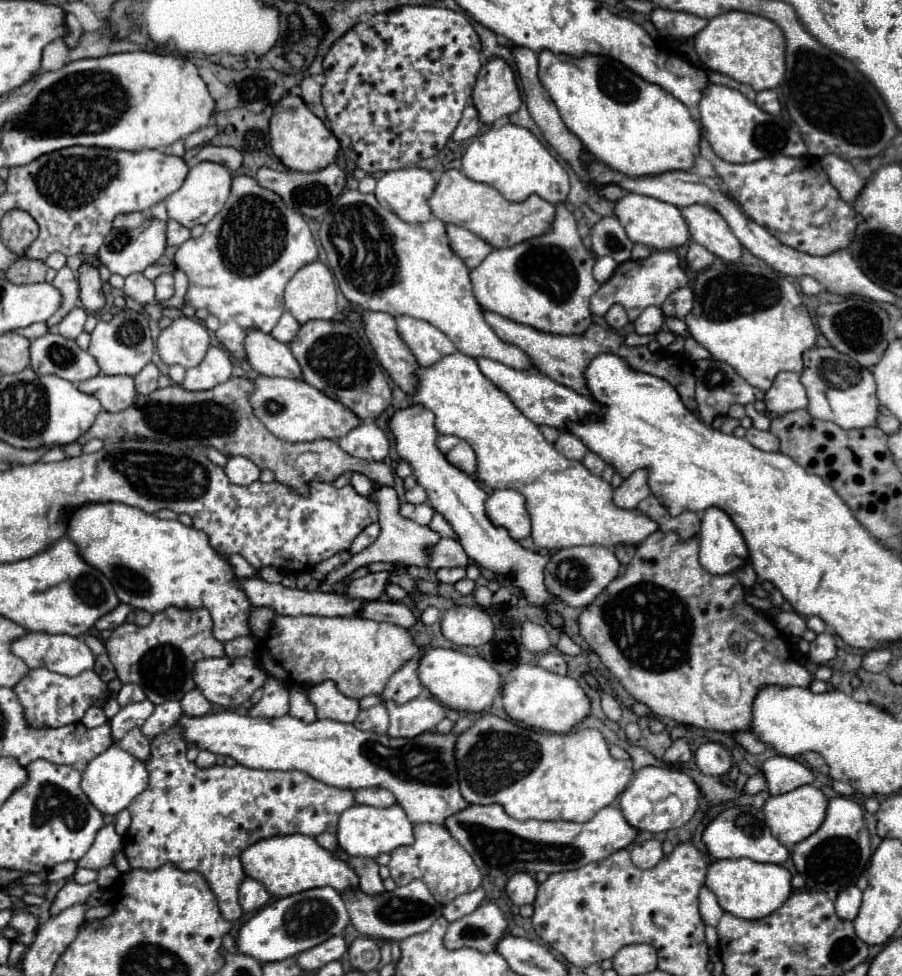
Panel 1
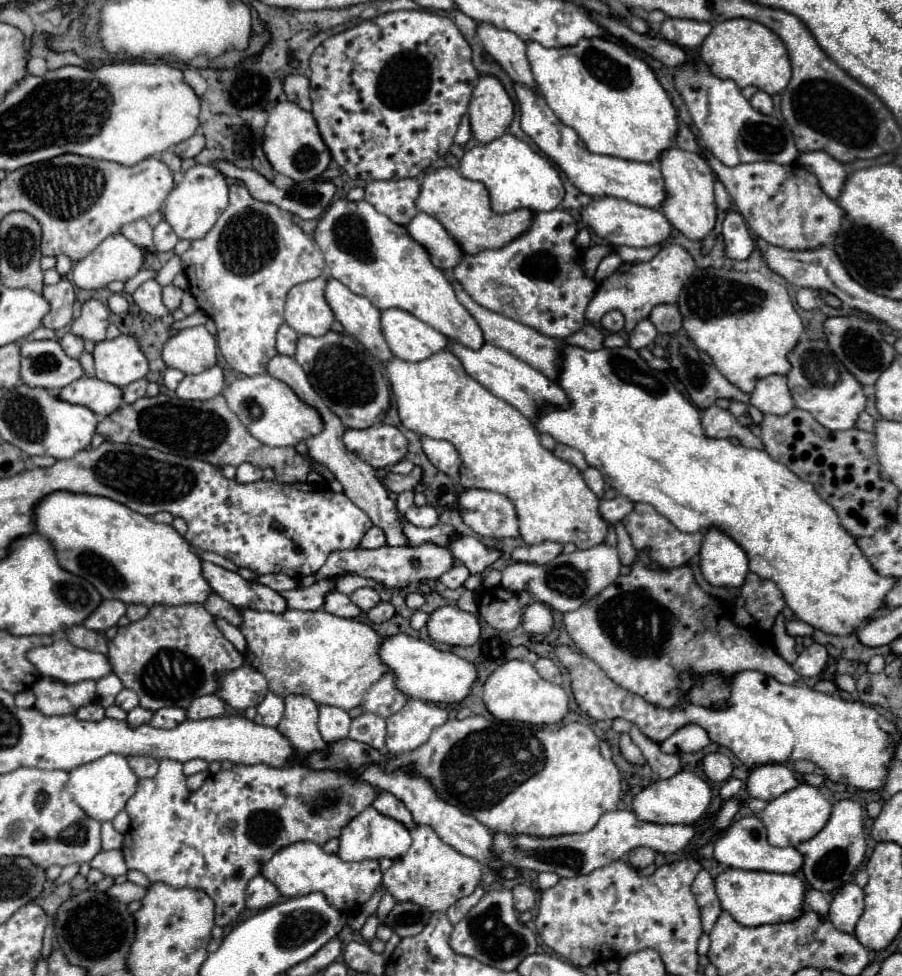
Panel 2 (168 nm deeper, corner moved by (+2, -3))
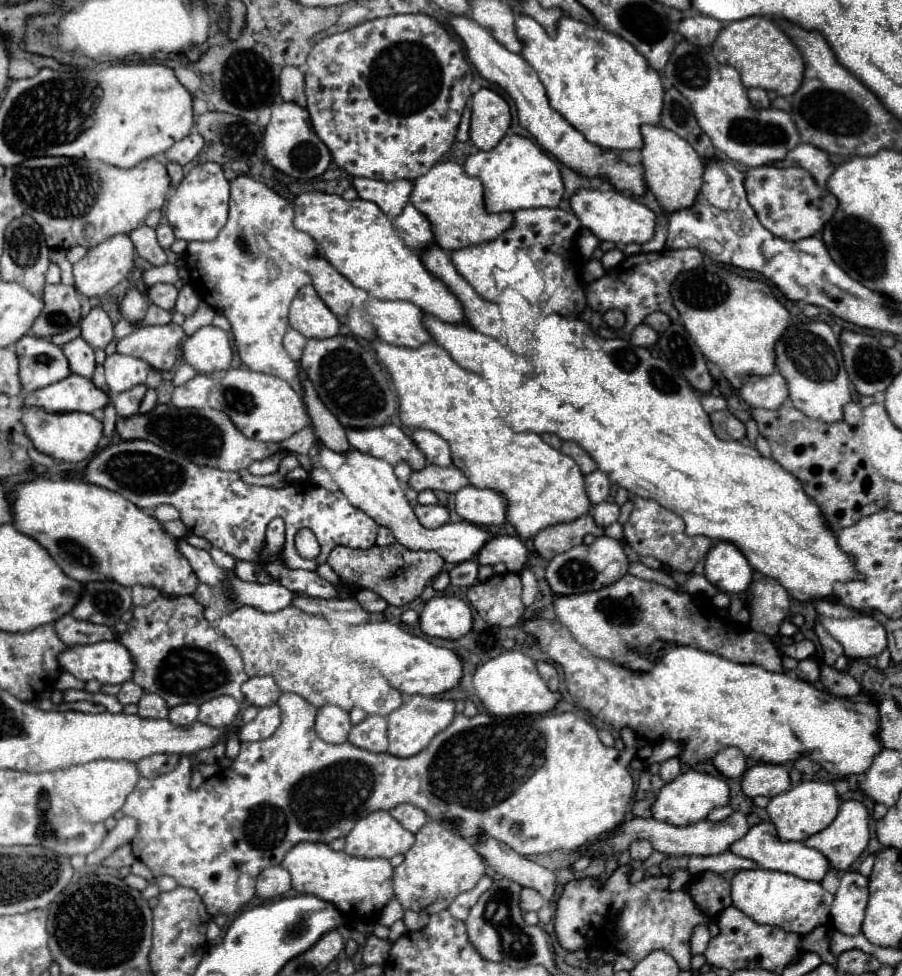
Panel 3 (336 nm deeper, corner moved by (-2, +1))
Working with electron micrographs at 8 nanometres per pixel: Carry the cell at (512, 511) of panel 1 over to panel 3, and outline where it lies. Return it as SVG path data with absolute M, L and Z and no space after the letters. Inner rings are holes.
M464 486L456 492L456 512L478 526L500 526L506 522L506 500L494 490Z

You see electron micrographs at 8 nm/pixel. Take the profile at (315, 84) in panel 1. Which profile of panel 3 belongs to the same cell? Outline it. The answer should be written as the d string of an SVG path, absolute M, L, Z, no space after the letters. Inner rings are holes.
M284 66L280 74L280 96L286 102L296 102L300 106L306 106L304 96L304 72L296 66Z

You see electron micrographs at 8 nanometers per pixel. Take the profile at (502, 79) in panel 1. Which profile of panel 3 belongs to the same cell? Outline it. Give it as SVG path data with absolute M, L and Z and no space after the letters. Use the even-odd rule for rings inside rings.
M482 88L472 98L470 140L478 150L492 150L510 128L510 108L502 96Z

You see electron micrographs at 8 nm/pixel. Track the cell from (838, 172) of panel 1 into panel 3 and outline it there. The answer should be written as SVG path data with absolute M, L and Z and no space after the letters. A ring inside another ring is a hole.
M798 144L796 148L792 148L786 158L782 158L780 162L770 162L770 166L800 166L804 170L808 170L808 174L812 174L812 178L816 180L816 184L820 188L826 188L826 182L830 178L830 174L834 172L834 164L828 160L828 154L822 150L816 150L816 146L808 146L808 144Z

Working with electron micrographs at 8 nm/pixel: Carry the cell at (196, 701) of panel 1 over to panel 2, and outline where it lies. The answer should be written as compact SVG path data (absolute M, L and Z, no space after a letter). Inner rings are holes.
M206 694L196 700L186 710L186 716L190 720L202 720L202 718L218 718L224 714L224 702L216 694Z

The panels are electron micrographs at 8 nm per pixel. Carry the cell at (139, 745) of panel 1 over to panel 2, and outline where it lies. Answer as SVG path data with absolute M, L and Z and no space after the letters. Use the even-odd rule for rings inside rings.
M128 756L128 764L138 774L138 778L150 778L158 770L158 760L152 756Z

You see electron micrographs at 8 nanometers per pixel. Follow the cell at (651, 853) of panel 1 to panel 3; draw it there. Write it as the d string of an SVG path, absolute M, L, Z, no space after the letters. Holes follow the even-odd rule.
M636 840L636 842L632 842L628 852L630 852L632 860L646 860L652 854L652 844L648 840Z

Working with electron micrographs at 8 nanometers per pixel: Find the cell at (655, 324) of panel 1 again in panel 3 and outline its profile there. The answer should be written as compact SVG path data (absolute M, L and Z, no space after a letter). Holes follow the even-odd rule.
M640 324L640 326L632 332L632 336L630 336L630 342L632 342L634 346L644 346L644 348L650 348L656 340L658 340L658 334L656 334L650 326L646 326L646 324Z

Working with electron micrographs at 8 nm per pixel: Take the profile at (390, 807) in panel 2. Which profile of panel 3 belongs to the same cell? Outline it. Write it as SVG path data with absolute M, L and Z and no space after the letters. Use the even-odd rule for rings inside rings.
M400 804L400 806L396 806L394 810L390 810L390 814L392 814L406 830L410 830L412 834L416 834L416 832L428 822L428 816L426 816L420 808L416 808L416 806L412 806L412 804Z

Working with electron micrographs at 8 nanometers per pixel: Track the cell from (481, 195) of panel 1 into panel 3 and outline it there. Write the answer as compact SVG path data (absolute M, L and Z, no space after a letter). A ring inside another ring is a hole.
M454 161L438 162L426 174L416 178L410 196L412 206L428 218L434 232L434 242L450 252L494 240L502 232L506 232L514 220L510 212L486 212L482 198L482 182L478 178L466 176L464 168Z

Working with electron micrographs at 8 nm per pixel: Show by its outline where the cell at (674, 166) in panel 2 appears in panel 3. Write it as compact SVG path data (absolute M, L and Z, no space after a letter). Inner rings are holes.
M644 124L640 132L644 138L644 146L640 152L642 152L646 186L652 190L652 194L658 198L658 202L664 206L666 212L692 206L696 194L700 192L700 182L704 174L702 158L696 154L696 150L692 150L692 146L688 146L688 142L684 142L684 138L672 134L672 130L664 130L664 126Z

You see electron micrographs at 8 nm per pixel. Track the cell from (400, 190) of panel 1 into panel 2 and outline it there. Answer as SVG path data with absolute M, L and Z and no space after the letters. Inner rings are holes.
M416 178L402 180L374 180L366 186L364 200L392 222L406 226L416 214L416 198L420 196L420 182Z

